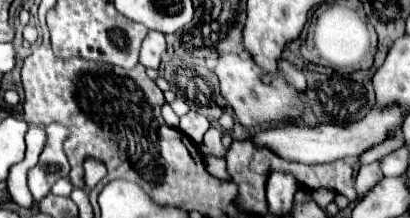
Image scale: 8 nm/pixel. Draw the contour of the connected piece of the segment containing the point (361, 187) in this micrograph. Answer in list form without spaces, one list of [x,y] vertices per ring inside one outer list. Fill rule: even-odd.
[[[379,161],[369,163],[369,165],[361,165],[357,179],[355,179],[355,189],[359,193],[359,197],[363,197],[371,187],[375,187],[375,183],[381,179],[381,165]]]

